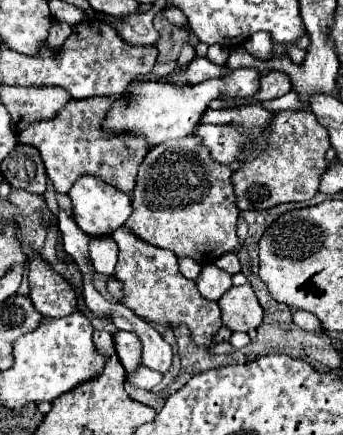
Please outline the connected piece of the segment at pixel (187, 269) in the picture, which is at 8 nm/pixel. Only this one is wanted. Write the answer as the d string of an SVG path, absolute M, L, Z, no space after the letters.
M180 259L180 271L188 279L198 279L198 275L202 271L202 265L196 263L194 259Z

